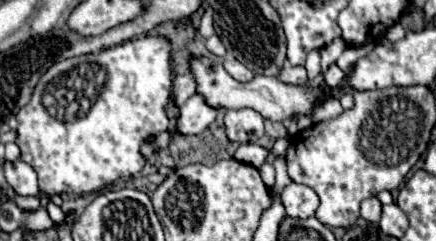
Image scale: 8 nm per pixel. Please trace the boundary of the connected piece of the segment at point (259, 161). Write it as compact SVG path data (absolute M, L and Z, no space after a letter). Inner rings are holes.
M247 143L239 146L234 157L240 162L259 168L266 161L269 153L269 150L255 143Z

